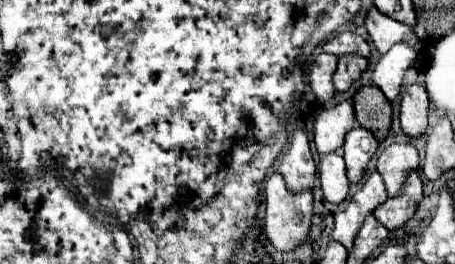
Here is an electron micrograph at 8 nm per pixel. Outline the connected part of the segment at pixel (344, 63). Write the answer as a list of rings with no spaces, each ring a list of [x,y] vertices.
[[[346,54],[340,56],[338,60],[338,70],[334,74],[334,86],[338,92],[350,90],[350,86],[362,76],[362,72],[368,68],[368,60],[356,54]]]

